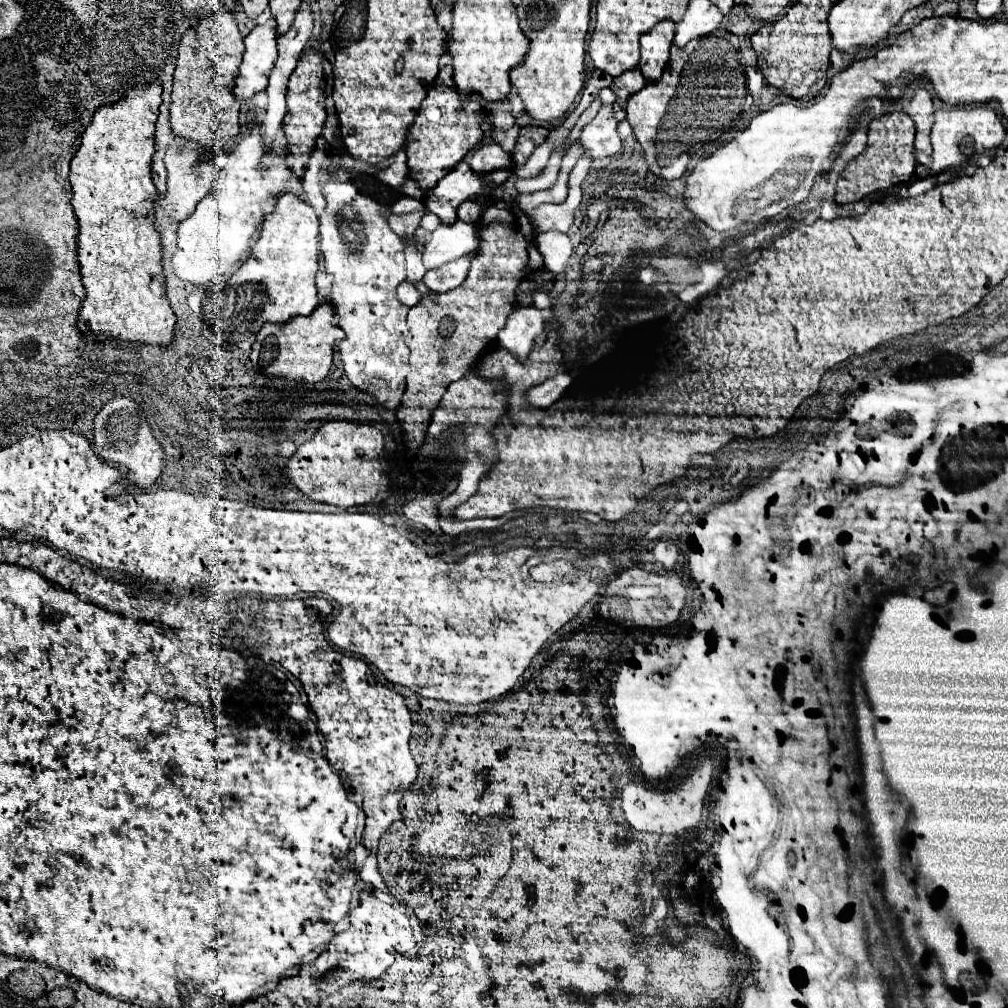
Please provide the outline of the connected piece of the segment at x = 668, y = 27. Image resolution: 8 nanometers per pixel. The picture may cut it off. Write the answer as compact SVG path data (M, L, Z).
M661 20L649 32L641 36L641 60L639 70L647 80L659 80L669 60L669 48L673 44L675 22Z

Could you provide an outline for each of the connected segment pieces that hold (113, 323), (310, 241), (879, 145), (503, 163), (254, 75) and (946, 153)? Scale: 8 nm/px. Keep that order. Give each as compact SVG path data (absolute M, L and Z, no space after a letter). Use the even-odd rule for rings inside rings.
M141 84L131 88L125 98L111 106L101 106L93 114L91 124L83 132L81 146L71 160L71 186L73 186L73 208L79 222L79 264L87 298L83 300L77 326L91 332L93 340L133 340L167 346L173 338L173 326L177 322L167 294L163 276L163 248L161 234L155 230L155 200L157 188L151 180L151 162L155 154L155 122L161 106L161 84ZM141 214L143 222L135 222L133 216Z
M287 192L283 196L279 196L277 206L271 214L265 216L263 222L263 232L259 242L255 244L255 248L251 250L249 260L227 278L227 288L245 288L245 330L251 332L259 332L261 326L267 320L289 320L291 316L297 314L311 314L313 308L319 304L319 296L317 296L317 286L315 286L315 274L317 274L317 214L313 210L313 206L309 206L307 202L303 202L297 194Z
M895 110L883 114L881 118L873 118L867 136L869 140L865 150L859 156L855 156L841 172L841 180L837 182L837 192L835 192L837 204L857 202L869 192L889 188L897 182L907 182L915 170L915 146L913 146L915 124L909 114L905 114L903 110Z
M489 142L489 144L481 144L469 162L471 170L477 174L485 174L485 172L493 172L493 170L513 170L513 154L503 150L501 144L497 142Z
M269 18L265 24L255 26L245 38L243 62L235 78L235 96L249 98L267 88L269 72L277 62L277 24Z
M945 106L935 112L935 124L931 130L933 156L929 170L933 174L961 166L975 154L981 154L987 148L997 148L1005 140L1005 128L1001 122L1001 114L993 106Z

